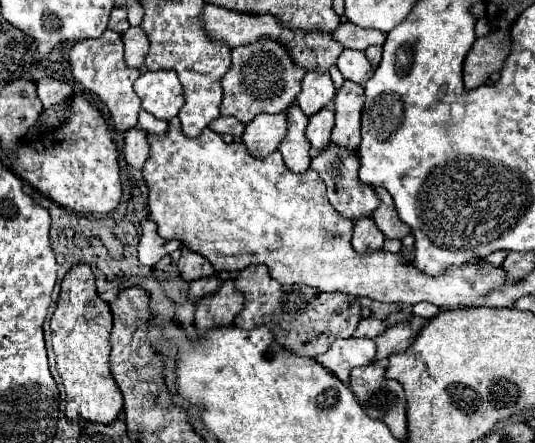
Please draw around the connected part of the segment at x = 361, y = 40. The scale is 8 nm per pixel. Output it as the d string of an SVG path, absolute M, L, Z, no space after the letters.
M343 22L339 28L335 28L333 38L343 48L353 48L353 50L367 50L373 44L383 44L385 42L385 34L383 32L361 28L361 26L351 24L351 22Z

